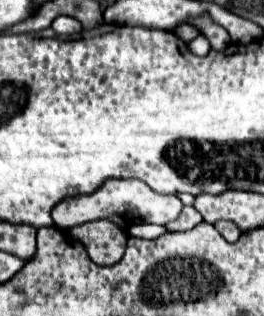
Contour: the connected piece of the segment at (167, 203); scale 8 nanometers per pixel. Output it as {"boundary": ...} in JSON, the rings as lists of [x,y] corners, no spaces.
{"boundary":[[[108,180],[104,186],[100,186],[100,190],[92,194],[76,194],[64,198],[54,206],[51,215],[54,224],[61,226],[62,230],[100,218],[118,224],[122,230],[128,230],[134,224],[166,224],[166,230],[170,232],[186,232],[202,222],[200,214],[192,206],[182,208],[182,202],[176,196],[156,194],[150,186],[146,186],[140,180]]]}

